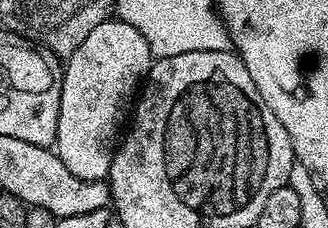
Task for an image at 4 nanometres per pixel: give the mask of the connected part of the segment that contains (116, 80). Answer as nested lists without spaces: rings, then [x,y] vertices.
[[[119,20],[98,24],[98,28],[94,28],[94,32],[90,32],[90,36],[86,36],[86,40],[82,40],[82,44],[78,44],[78,48],[68,57],[65,65],[68,67],[60,78],[60,107],[54,153],[60,157],[62,164],[66,164],[66,168],[70,168],[70,172],[74,172],[74,176],[82,180],[107,179],[114,147],[121,133],[120,121],[124,118],[124,109],[127,106],[129,109],[130,99],[148,77],[148,70],[153,61],[152,49],[146,44],[142,32]]]

